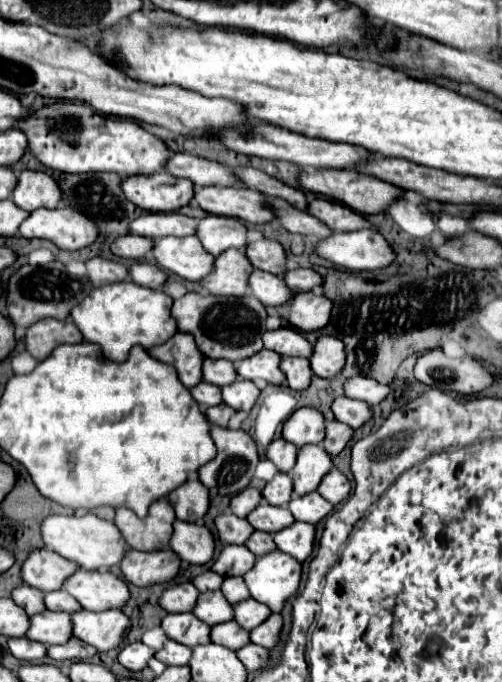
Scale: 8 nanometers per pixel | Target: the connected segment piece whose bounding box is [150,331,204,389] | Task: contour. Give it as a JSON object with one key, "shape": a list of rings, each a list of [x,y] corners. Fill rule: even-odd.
{"shape":[[[178,331],[172,339],[168,339],[164,345],[158,345],[156,349],[150,349],[150,355],[162,363],[174,365],[178,371],[180,381],[192,389],[196,387],[202,377],[202,361],[204,355],[194,343],[194,337],[190,333]]]}

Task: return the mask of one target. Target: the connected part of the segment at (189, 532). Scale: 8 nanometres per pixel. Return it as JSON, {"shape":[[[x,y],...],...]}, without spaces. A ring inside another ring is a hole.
{"shape":[[[176,521],[170,547],[182,561],[190,565],[204,565],[212,559],[216,543],[208,527]]]}

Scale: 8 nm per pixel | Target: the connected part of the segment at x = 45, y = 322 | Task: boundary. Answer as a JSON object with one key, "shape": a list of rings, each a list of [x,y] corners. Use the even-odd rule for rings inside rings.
{"shape":[[[42,319],[28,327],[28,335],[24,337],[26,349],[30,355],[34,355],[38,361],[44,361],[50,357],[50,353],[58,345],[66,343],[82,343],[82,333],[80,329],[70,321],[58,321],[58,319]]]}

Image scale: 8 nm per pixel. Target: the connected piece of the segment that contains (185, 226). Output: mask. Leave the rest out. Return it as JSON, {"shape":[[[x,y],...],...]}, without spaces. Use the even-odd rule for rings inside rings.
{"shape":[[[176,211],[172,213],[144,213],[136,221],[132,221],[130,231],[136,235],[144,235],[148,239],[156,237],[186,237],[196,235],[198,221],[186,215],[180,215]]]}

